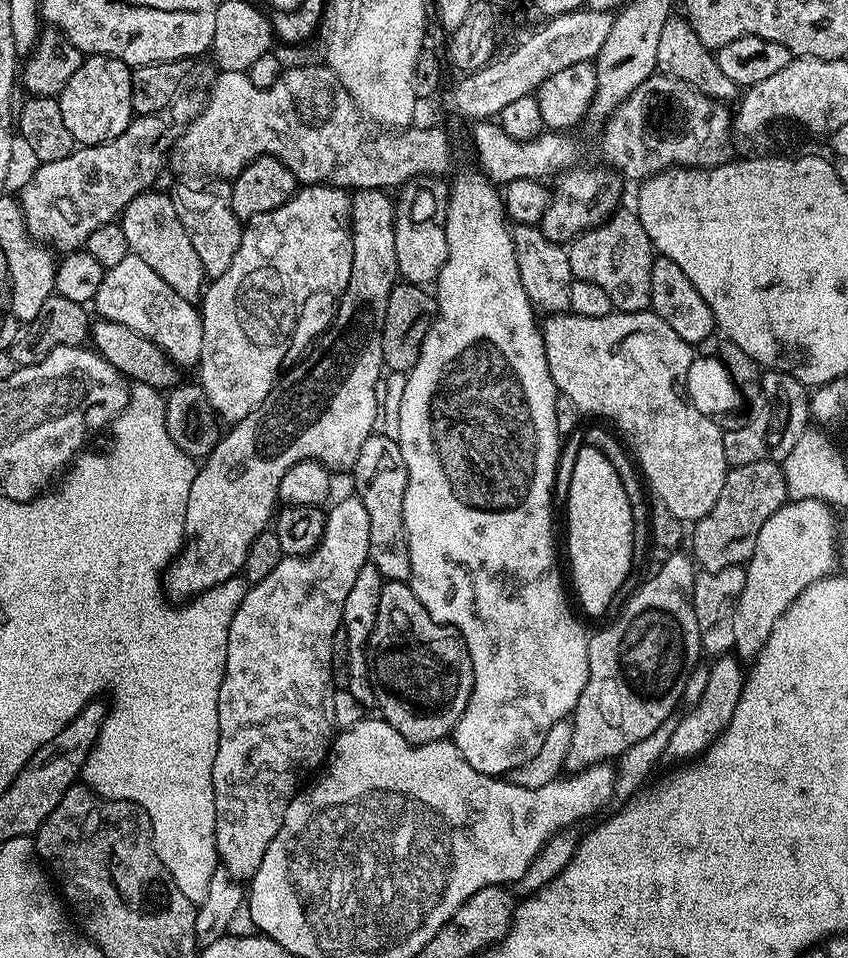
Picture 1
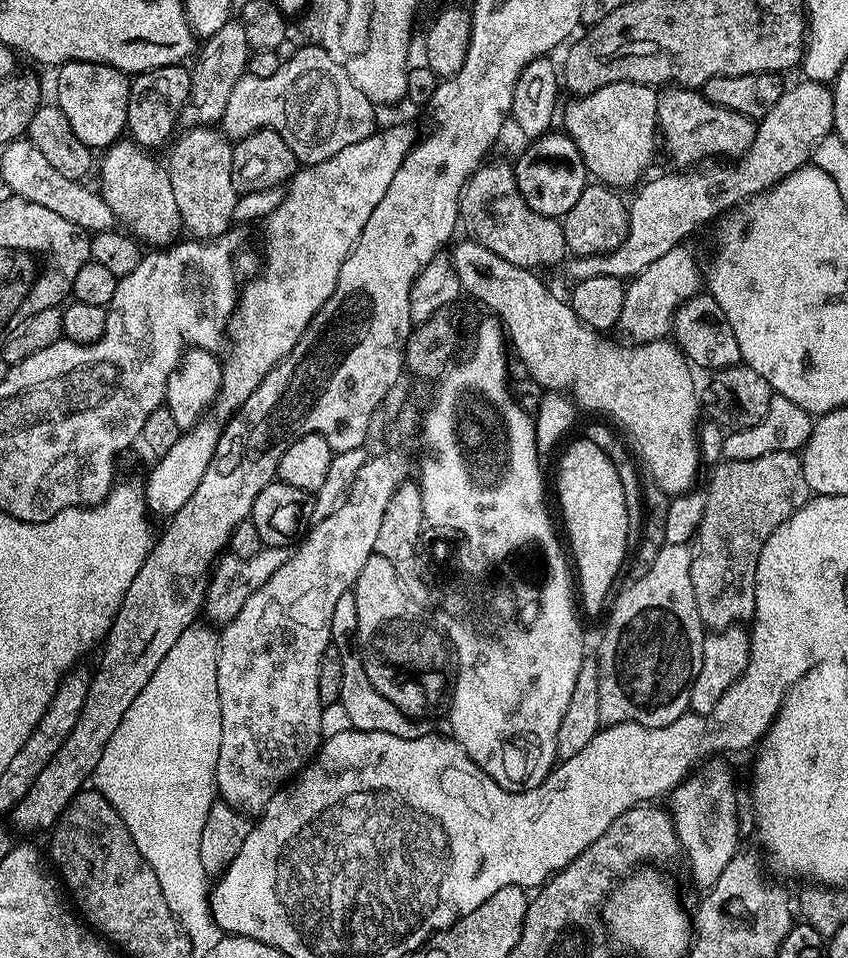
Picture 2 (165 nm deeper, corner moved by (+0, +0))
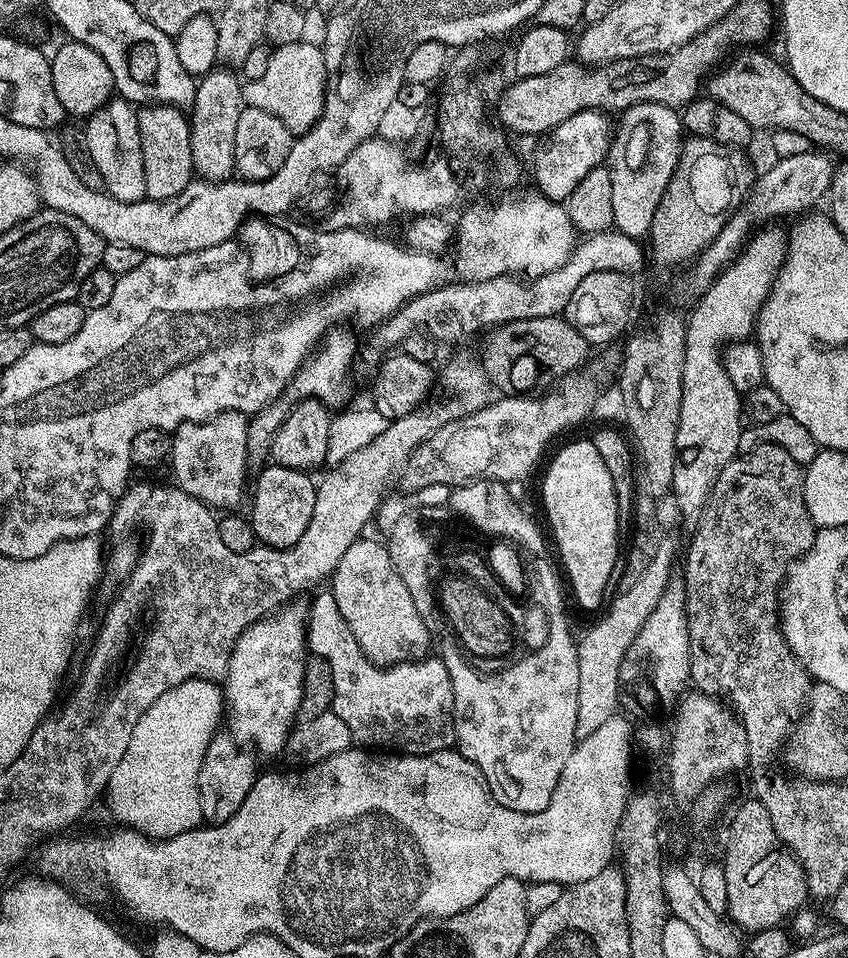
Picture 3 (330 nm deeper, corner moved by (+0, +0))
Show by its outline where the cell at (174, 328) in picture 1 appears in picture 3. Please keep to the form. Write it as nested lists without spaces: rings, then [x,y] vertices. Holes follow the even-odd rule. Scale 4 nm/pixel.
[[[223,412],[209,420],[203,420],[197,424],[179,424],[172,437],[172,476],[175,487],[181,488],[186,494],[198,498],[213,510],[236,510],[240,503],[245,503],[244,483],[248,480],[248,447],[246,446],[246,434],[248,433],[249,417],[243,412]]]

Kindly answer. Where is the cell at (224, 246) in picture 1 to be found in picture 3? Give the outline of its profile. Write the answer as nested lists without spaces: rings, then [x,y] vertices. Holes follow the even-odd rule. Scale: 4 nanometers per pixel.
[[[217,66],[199,77],[196,97],[190,109],[192,167],[197,177],[213,182],[227,180],[233,175],[236,167],[234,137],[238,131],[238,114],[245,107],[241,77],[235,71],[232,73],[227,70],[232,71],[227,67]]]

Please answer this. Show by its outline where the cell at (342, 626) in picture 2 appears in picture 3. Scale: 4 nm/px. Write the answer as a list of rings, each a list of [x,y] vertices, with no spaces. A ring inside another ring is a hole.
[[[331,590],[317,591],[316,597],[308,604],[308,638],[306,648],[311,655],[330,662],[330,674],[334,674],[334,698],[330,711],[338,714],[346,726],[350,726],[350,734],[357,745],[368,750],[391,750],[406,756],[421,756],[435,752],[447,752],[455,745],[454,730],[454,686],[450,678],[450,670],[446,670],[439,655],[429,654],[419,661],[420,676],[391,676],[389,669],[370,662],[366,654],[362,654],[362,646],[350,634],[350,626],[346,626],[346,618],[338,611],[338,602],[334,602]]]

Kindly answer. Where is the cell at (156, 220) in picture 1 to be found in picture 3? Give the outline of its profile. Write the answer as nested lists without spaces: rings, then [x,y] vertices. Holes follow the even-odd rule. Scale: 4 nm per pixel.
[[[113,98],[108,103],[87,117],[82,131],[86,138],[86,146],[90,146],[90,158],[94,158],[94,166],[98,166],[98,174],[102,174],[104,191],[109,192],[118,202],[138,202],[146,197],[146,170],[142,170],[142,142],[138,134],[137,109],[128,100]]]

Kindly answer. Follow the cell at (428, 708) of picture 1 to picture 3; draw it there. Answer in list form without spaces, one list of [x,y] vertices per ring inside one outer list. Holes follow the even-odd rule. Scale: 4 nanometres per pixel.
[[[361,538],[355,540],[342,554],[342,562],[333,570],[330,577],[330,590],[334,594],[334,602],[338,602],[338,611],[346,618],[346,626],[350,626],[350,634],[362,646],[362,654],[370,658],[370,662],[382,668],[391,669],[392,664],[404,664],[407,660],[419,662],[429,655],[428,624],[425,613],[414,606],[414,598],[410,598],[410,590],[406,590],[406,582],[402,582],[398,570],[394,570],[394,562],[390,562],[390,554],[383,543]]]

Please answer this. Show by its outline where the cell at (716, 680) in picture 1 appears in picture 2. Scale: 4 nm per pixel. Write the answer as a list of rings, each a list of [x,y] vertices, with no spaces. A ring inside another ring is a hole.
[[[727,759],[705,760],[702,767],[682,781],[666,800],[666,811],[676,826],[676,837],[680,839],[680,847],[685,853],[688,851],[688,868],[692,871],[692,880],[700,890],[712,888],[714,882],[722,878],[722,870],[730,866],[730,858],[734,858],[741,847],[740,820],[736,817],[736,784],[732,781],[732,768],[724,760]]]

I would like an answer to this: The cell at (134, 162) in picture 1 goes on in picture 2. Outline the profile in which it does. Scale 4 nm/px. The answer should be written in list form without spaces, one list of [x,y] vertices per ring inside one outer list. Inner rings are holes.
[[[239,18],[228,20],[226,26],[218,30],[218,34],[203,41],[198,52],[201,60],[197,62],[196,68],[191,69],[190,94],[180,115],[180,124],[185,129],[219,125],[222,114],[226,114],[226,105],[230,103],[230,94],[234,91],[234,86],[238,86],[238,82],[248,71],[248,58],[253,51],[248,45],[246,30]]]

